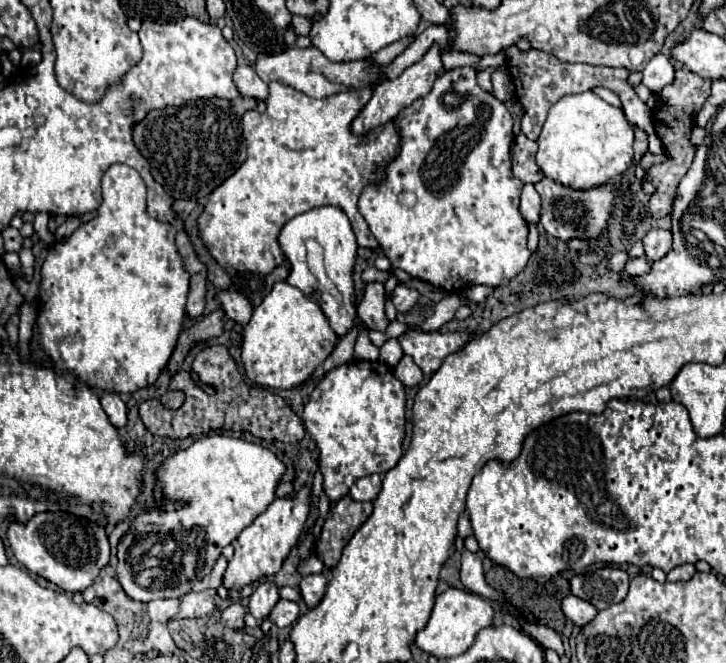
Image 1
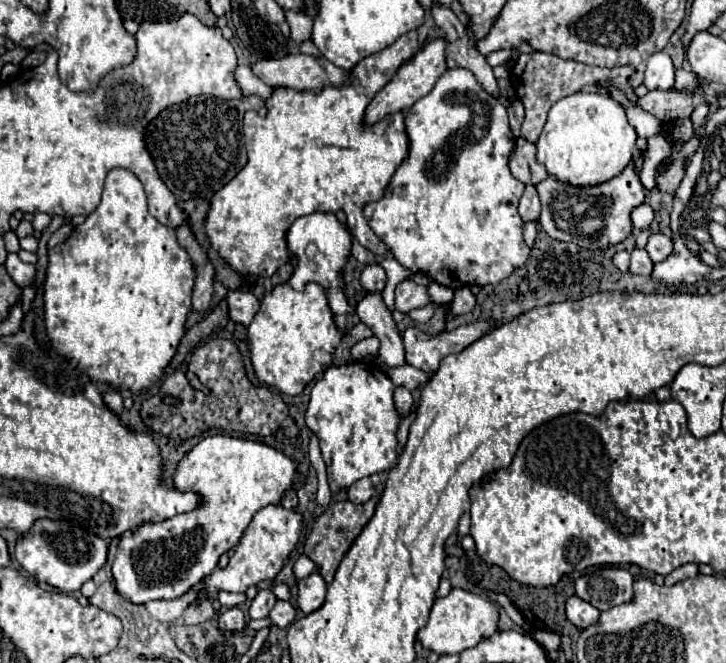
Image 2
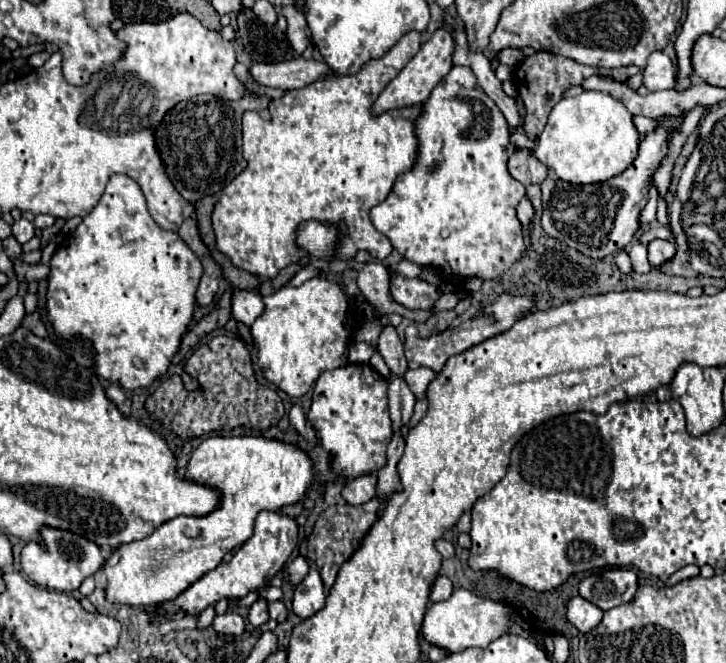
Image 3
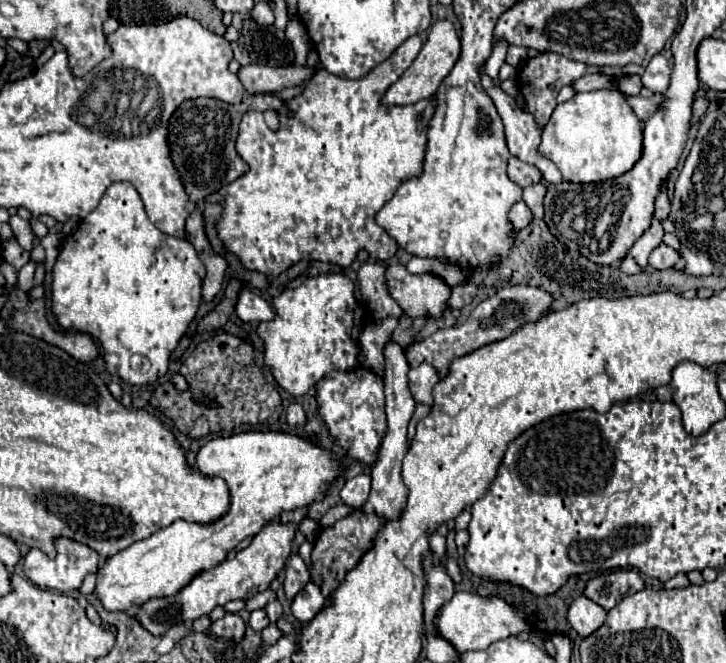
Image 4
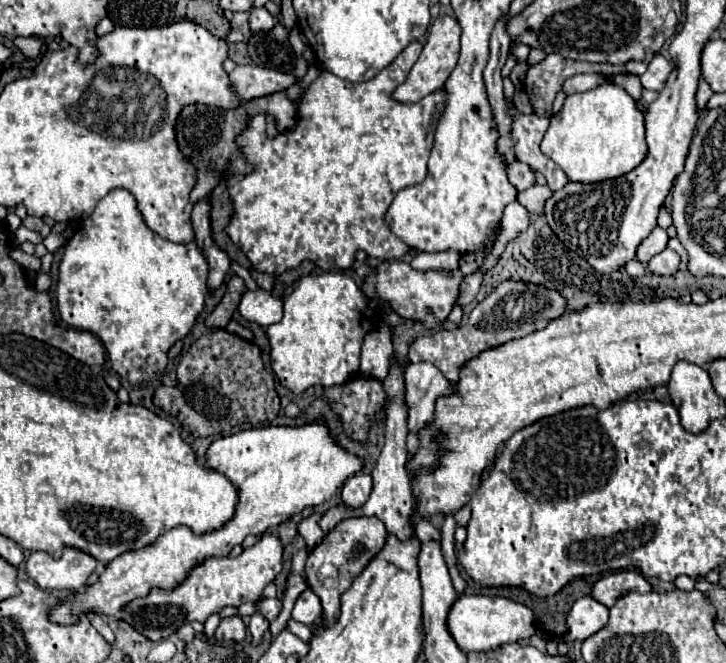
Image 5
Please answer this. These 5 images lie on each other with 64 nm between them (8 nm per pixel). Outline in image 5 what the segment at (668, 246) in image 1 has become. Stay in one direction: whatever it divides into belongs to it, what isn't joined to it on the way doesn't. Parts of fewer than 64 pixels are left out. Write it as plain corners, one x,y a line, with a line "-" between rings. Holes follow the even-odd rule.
664,248
660,254
656,254
650,262
648,262
648,270
654,274
662,274
662,276
670,276
678,270
680,264
680,256
672,250
672,248

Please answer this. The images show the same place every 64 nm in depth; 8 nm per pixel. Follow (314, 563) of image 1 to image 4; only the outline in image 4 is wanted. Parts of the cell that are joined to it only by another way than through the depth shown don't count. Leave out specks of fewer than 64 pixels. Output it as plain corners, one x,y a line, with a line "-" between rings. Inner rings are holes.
294,554
286,566
286,580
284,580
286,598
292,600
304,588
304,584
308,580
310,580
310,572
308,572
304,560
300,558
300,554

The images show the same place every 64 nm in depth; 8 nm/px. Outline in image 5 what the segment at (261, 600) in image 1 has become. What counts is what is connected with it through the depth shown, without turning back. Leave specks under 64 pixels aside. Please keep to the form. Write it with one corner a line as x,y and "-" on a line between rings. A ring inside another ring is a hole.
256,612
256,614
252,614
252,618
250,618
248,630
250,630
252,644
258,644
258,642
260,642
260,638
268,632
268,620
264,620
264,616
260,616
260,614

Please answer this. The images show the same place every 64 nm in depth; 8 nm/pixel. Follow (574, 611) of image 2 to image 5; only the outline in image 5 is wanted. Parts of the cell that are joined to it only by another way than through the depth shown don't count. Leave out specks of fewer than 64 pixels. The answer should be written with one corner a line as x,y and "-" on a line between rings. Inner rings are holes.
592,596
578,598
568,612
568,640
586,640
608,622
608,608
596,602

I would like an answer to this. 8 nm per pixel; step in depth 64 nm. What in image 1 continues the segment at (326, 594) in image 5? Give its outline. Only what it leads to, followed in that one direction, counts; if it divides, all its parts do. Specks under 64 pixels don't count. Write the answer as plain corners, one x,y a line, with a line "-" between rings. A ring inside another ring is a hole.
350,496
342,498
336,506
330,508
318,540
320,558
328,568
334,568
338,564
342,548
348,544
348,540
366,522
370,514
372,502
356,502

